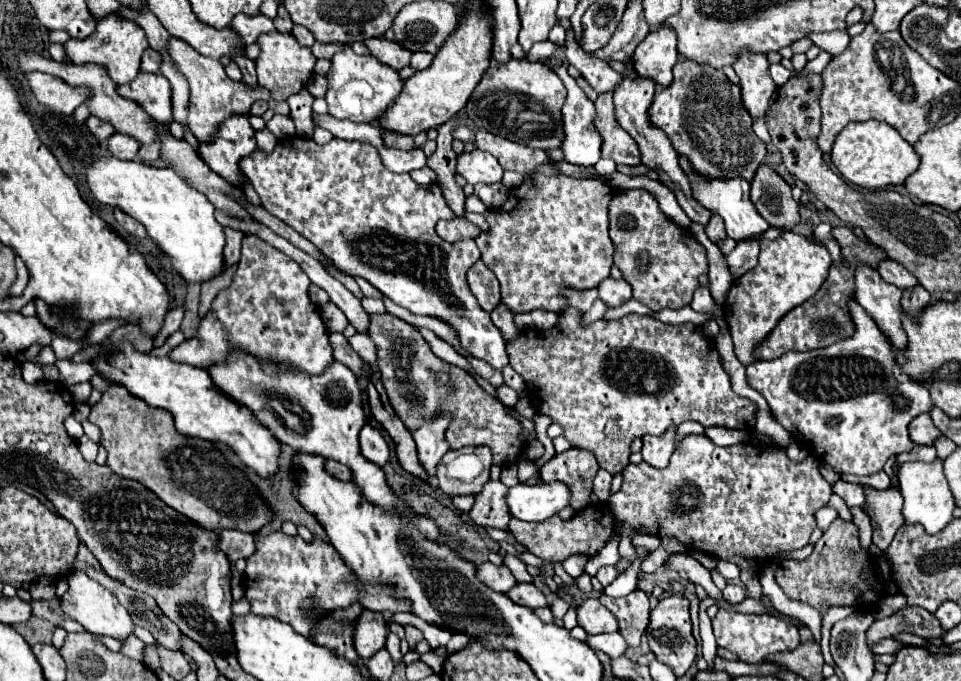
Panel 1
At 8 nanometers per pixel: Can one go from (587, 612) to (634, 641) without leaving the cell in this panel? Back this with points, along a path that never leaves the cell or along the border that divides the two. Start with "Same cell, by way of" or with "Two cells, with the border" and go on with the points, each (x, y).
Two cells, with the border (599, 599), (606, 606), (606, 609), (609, 609), (616, 616), (619, 625), (619, 632)

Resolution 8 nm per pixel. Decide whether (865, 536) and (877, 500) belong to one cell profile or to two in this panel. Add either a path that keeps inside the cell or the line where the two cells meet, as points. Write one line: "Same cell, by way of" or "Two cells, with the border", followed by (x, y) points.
Two cells, with the border (862, 507), (862, 509), (864, 509), (864, 513), (866, 513), (866, 515), (870, 517), (870, 523), (872, 523), (873, 542)

